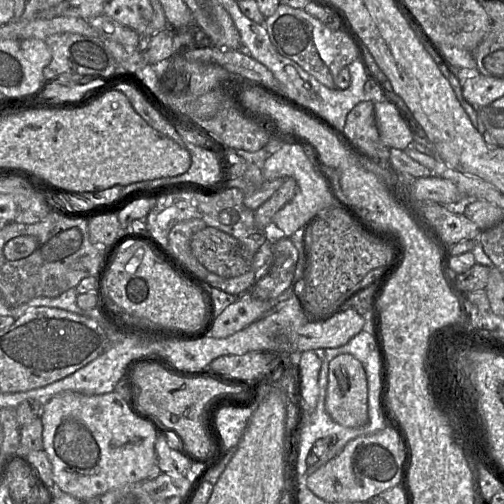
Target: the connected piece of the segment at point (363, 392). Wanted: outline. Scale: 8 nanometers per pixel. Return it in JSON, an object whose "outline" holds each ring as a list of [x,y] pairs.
{"outline":[[[340,354],[329,362],[325,407],[330,417],[345,427],[360,427],[368,422],[368,383],[363,364],[351,354]]]}

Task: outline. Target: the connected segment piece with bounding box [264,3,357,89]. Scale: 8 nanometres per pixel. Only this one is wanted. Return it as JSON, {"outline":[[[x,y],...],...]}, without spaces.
{"outline":[[[280,3],[275,13],[265,19],[264,24],[271,42],[280,54],[299,64],[307,73],[330,89],[336,88],[334,79],[338,73],[357,59],[355,46],[344,32],[331,30],[304,9]]]}

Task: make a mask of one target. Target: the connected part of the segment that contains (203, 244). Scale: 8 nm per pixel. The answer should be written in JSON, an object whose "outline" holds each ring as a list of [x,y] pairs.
{"outline":[[[208,226],[193,234],[191,250],[206,269],[225,278],[247,273],[256,254],[235,237]]]}

